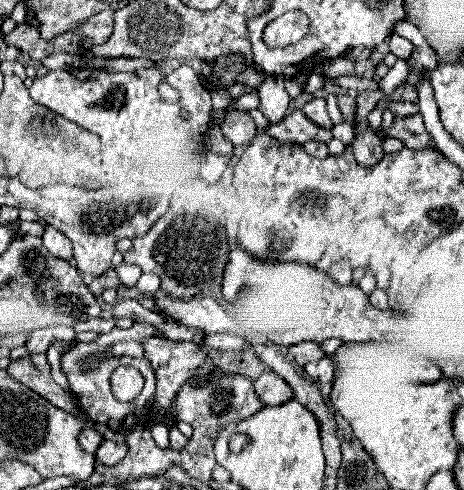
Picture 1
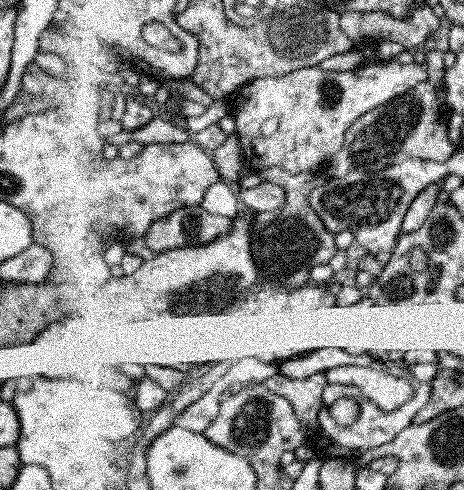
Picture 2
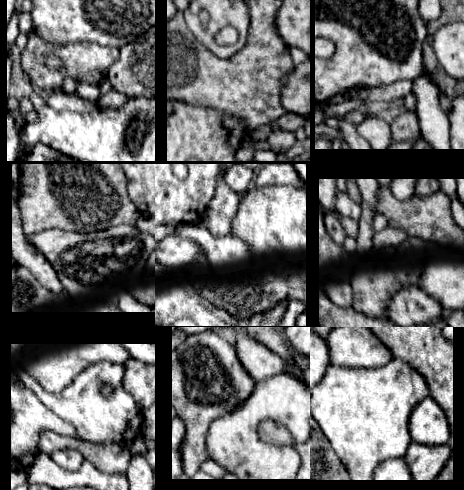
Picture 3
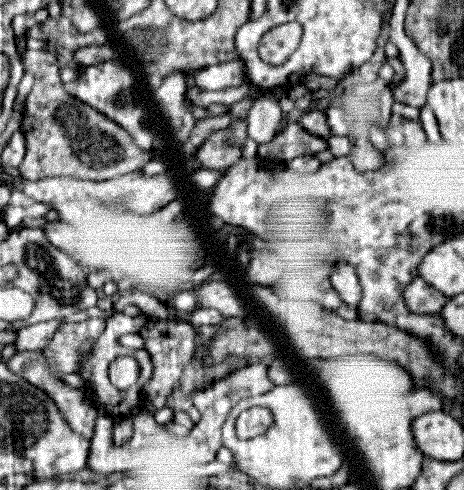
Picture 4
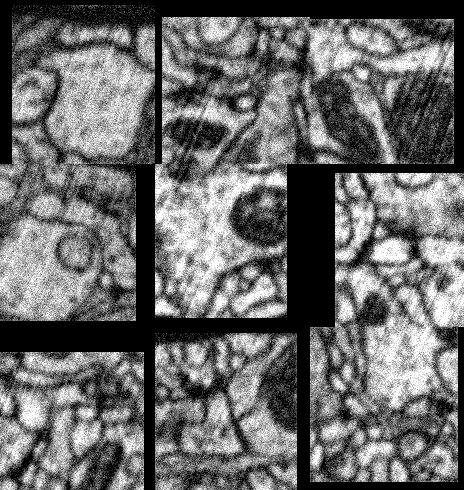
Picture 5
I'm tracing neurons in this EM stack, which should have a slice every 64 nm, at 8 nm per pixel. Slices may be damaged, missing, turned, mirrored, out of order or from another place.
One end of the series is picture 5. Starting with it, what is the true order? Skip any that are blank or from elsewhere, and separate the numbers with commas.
5, 4, 1, 2, 3

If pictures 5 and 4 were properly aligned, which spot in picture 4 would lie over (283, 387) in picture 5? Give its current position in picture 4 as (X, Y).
(33, 414)

